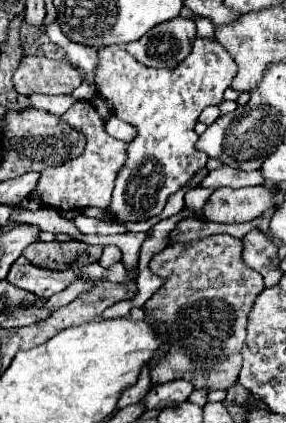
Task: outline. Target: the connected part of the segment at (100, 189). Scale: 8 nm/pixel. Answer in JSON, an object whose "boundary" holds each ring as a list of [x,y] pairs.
{"boundary":[[[76,101],[60,117],[60,123],[68,123],[70,127],[80,131],[86,137],[86,149],[80,157],[72,159],[70,165],[44,169],[40,173],[40,179],[30,199],[36,201],[40,207],[50,207],[56,211],[74,211],[74,209],[84,209],[84,207],[108,207],[108,205],[96,205],[96,203],[108,203],[112,199],[116,173],[126,159],[126,143],[110,137],[104,131],[104,119],[98,115],[96,107],[90,101]]]}

